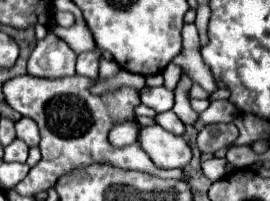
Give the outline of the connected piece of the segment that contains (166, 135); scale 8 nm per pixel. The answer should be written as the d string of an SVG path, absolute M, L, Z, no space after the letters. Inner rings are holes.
M156 124L142 128L138 142L158 168L184 168L192 158L182 136L174 136Z

